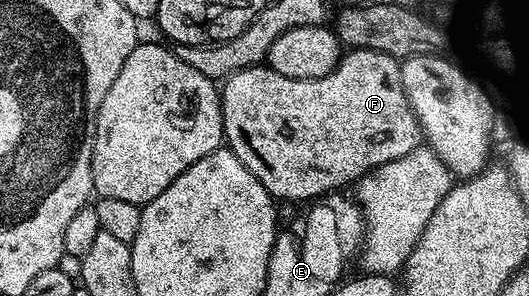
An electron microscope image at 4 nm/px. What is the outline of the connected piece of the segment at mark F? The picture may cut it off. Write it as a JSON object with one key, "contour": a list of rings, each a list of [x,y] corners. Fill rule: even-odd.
{"contour":[[[348,49],[337,61],[335,67],[318,79],[286,79],[286,75],[278,75],[278,71],[268,68],[267,64],[251,65],[242,71],[232,73],[230,76],[223,78],[219,94],[220,114],[224,124],[224,141],[227,148],[231,149],[234,155],[238,155],[238,159],[255,175],[258,183],[262,183],[262,187],[266,187],[266,191],[281,202],[283,202],[282,200],[309,200],[308,202],[311,202],[313,199],[323,198],[333,191],[343,190],[340,189],[343,185],[349,184],[348,186],[351,186],[382,163],[390,163],[394,159],[402,159],[402,155],[406,155],[418,148],[418,126],[400,87],[400,67],[397,58],[378,51]]]}

